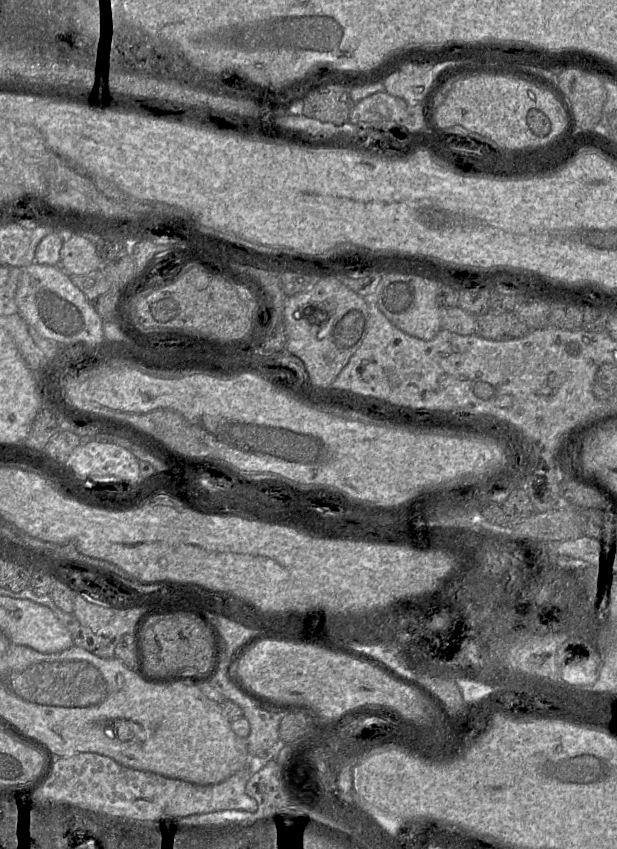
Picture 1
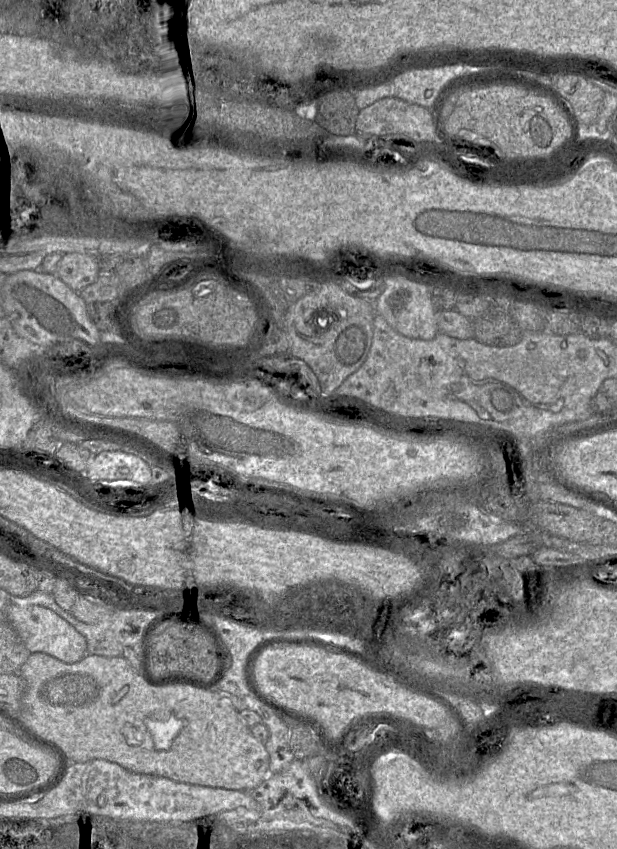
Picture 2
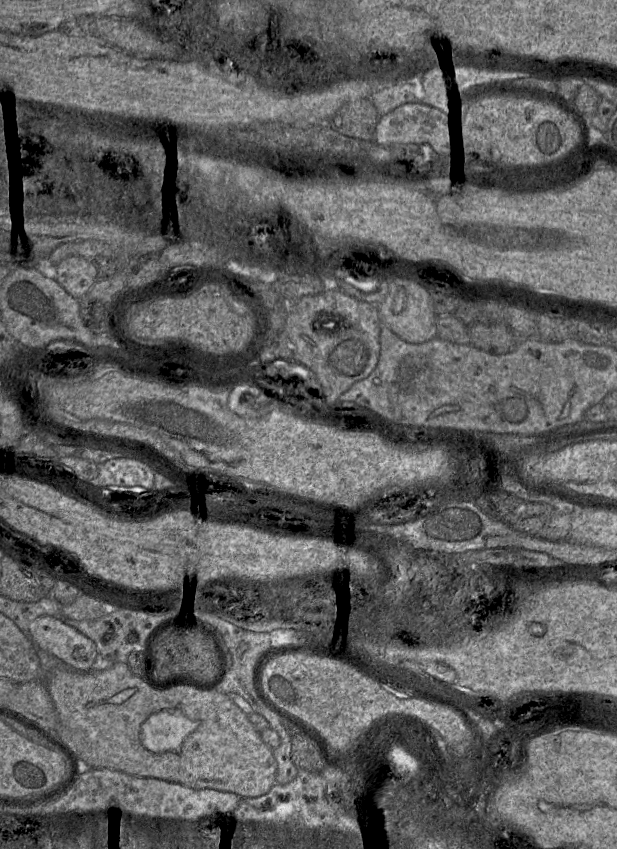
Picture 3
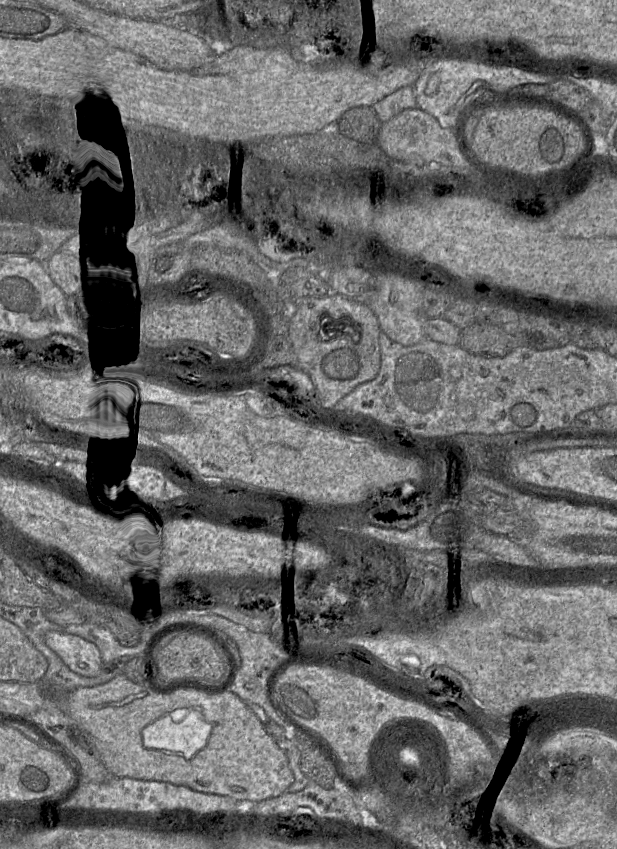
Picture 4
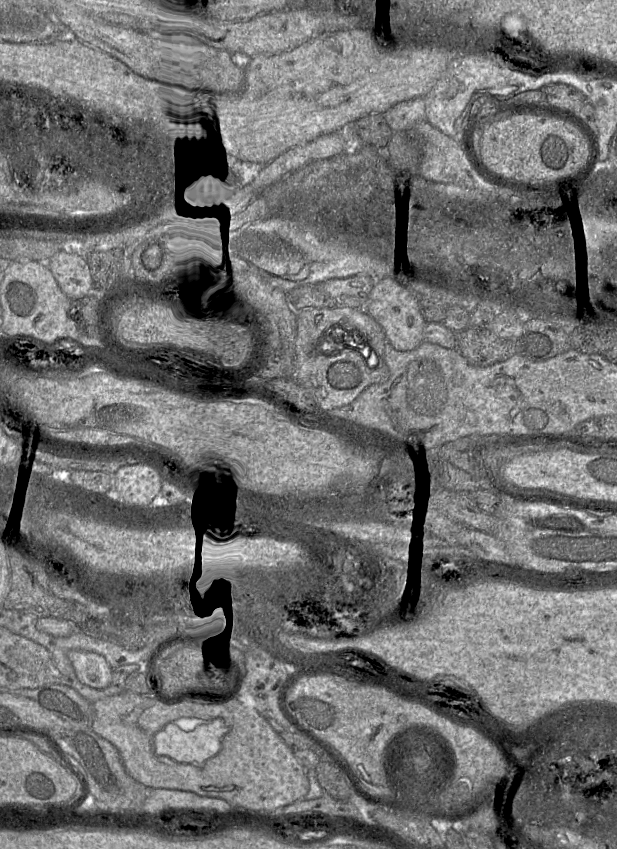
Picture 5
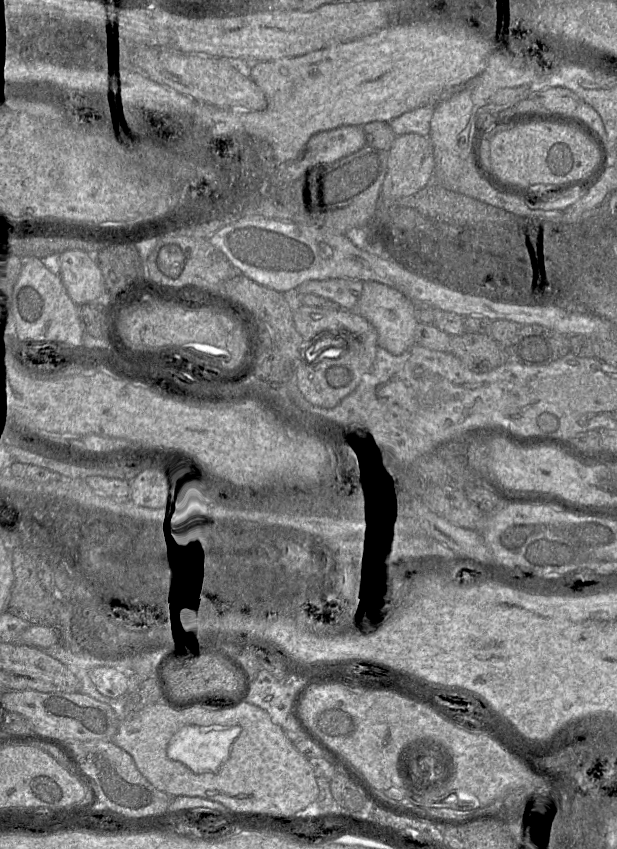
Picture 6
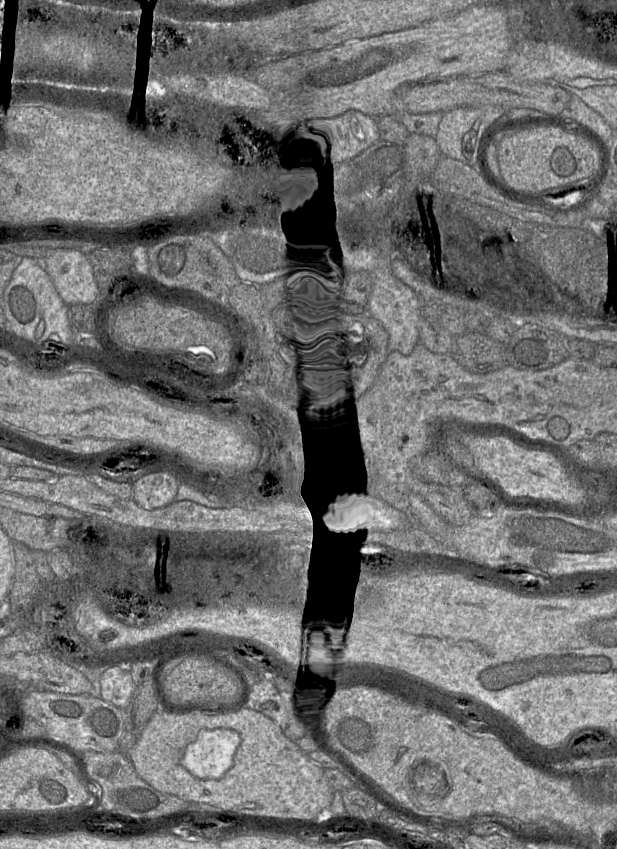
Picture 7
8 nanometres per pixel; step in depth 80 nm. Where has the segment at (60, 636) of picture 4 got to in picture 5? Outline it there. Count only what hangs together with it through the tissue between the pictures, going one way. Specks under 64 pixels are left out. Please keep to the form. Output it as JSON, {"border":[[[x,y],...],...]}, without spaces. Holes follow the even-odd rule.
{"border":[[[70,651],[68,657],[80,682],[96,689],[111,684],[112,668],[102,655],[88,651]]]}

